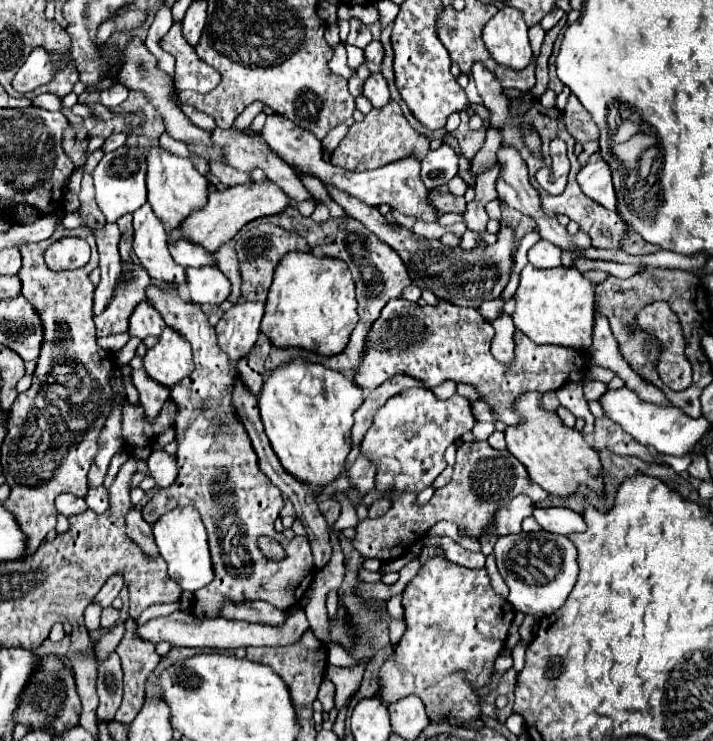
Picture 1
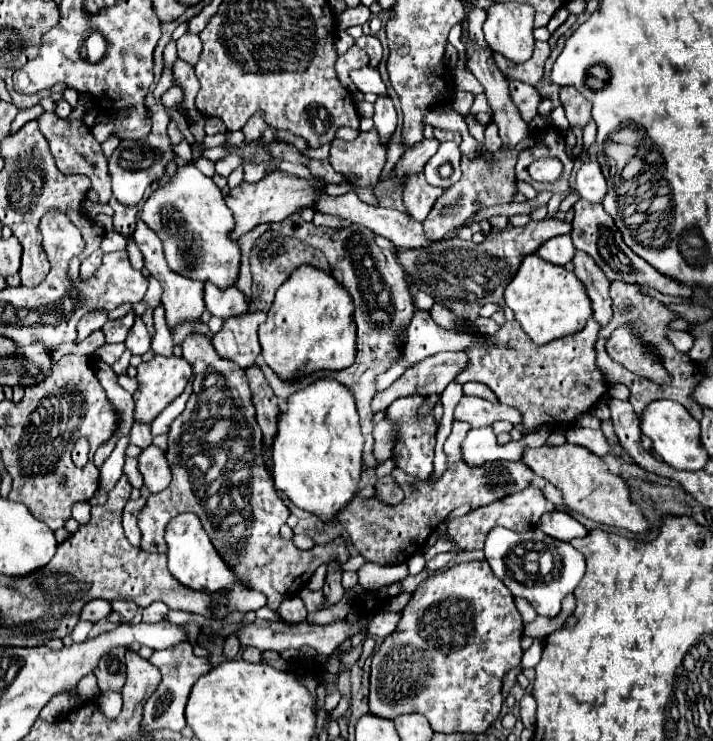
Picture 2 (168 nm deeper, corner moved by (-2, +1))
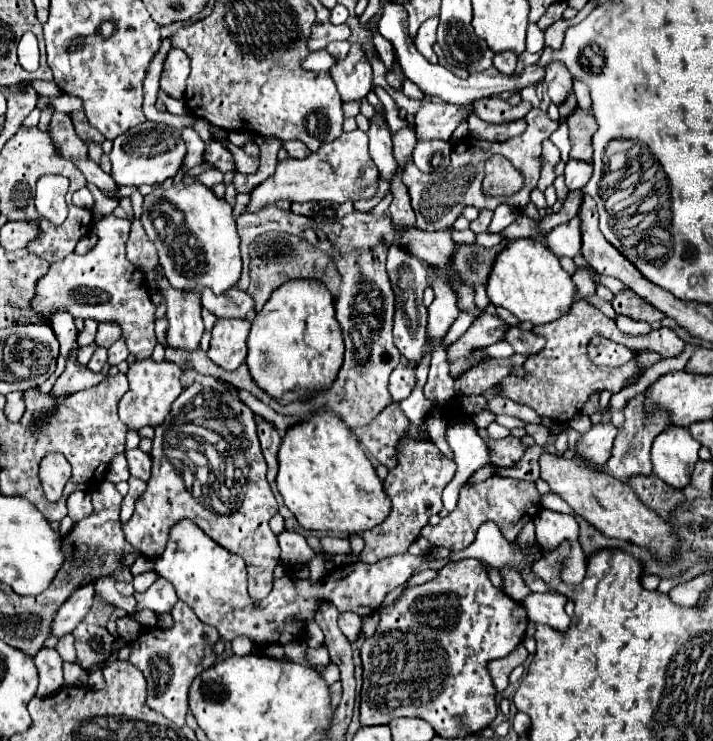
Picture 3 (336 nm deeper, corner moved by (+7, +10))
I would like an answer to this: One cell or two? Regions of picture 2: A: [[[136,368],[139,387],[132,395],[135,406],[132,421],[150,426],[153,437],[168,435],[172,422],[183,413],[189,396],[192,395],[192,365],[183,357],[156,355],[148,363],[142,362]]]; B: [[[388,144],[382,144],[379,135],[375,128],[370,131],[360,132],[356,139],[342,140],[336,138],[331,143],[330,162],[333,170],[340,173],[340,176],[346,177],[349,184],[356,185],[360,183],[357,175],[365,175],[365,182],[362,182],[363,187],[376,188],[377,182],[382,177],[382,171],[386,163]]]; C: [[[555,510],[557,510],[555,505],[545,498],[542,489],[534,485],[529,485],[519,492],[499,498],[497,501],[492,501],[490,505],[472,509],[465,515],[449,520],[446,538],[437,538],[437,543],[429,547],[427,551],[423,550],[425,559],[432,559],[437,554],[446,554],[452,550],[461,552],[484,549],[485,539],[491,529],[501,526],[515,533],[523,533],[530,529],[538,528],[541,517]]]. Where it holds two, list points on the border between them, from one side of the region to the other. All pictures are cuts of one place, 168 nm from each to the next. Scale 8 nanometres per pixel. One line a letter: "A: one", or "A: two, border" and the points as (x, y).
A: two, border (190, 380), (185, 385), (183, 391), (150, 423), (150, 426)
B: one
C: one

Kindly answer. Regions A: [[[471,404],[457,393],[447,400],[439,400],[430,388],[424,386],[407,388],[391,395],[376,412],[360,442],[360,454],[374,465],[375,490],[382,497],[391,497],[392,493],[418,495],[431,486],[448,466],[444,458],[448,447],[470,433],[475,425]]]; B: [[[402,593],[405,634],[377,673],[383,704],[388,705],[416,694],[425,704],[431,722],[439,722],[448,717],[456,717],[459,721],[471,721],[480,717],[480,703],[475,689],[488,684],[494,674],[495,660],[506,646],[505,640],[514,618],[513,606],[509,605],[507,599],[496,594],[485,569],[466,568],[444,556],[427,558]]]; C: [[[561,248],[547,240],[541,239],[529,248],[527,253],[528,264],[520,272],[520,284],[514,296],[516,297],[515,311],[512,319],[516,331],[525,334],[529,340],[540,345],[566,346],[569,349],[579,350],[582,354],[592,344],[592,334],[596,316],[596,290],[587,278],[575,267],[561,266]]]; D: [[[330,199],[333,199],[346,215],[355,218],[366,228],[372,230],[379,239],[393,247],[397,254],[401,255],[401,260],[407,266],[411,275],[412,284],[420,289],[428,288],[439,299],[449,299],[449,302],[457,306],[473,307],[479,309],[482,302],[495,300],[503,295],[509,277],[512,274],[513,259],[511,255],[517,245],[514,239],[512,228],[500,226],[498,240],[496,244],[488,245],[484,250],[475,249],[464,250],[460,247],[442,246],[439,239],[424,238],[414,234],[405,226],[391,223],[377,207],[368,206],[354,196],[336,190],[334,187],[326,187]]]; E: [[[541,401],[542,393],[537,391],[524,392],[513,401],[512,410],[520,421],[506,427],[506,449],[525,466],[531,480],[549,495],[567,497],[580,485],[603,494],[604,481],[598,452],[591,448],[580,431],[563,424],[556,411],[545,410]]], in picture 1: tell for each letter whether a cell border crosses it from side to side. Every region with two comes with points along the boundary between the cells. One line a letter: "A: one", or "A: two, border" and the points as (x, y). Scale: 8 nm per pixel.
A: one
B: one
C: two, border (528, 264), (537, 267), (560, 265)
D: one
E: one

